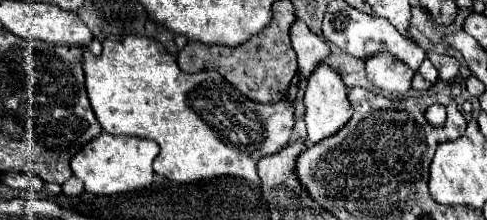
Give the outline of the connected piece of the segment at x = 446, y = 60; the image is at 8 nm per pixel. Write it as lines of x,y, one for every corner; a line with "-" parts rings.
427,51
427,59
437,67
441,81
451,83
455,79
455,75
459,75
459,63
457,63
455,57
441,55
441,53
435,53
435,51

